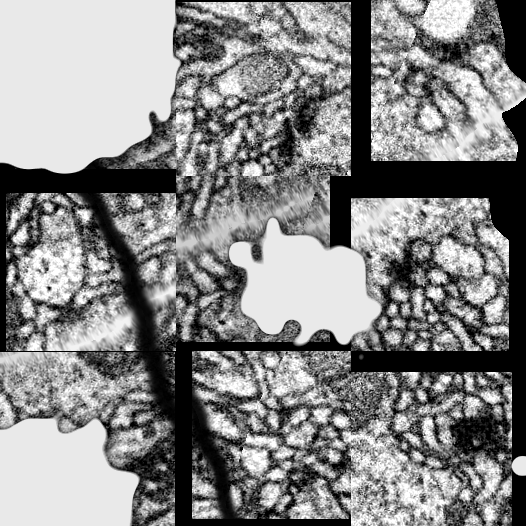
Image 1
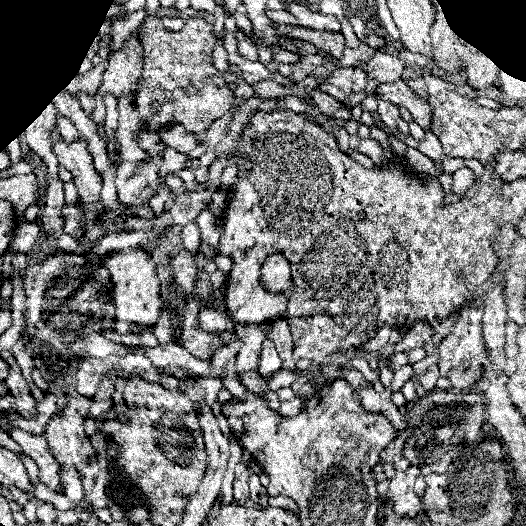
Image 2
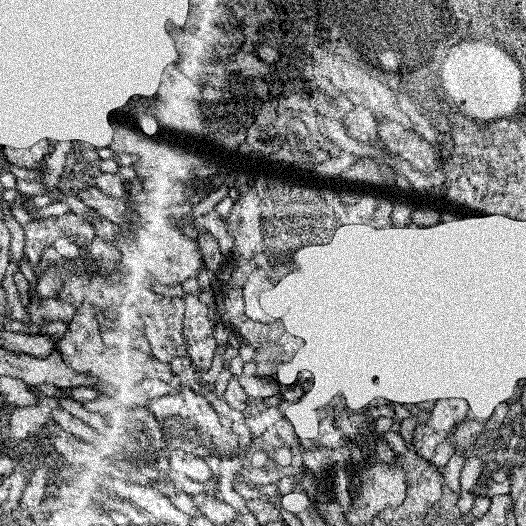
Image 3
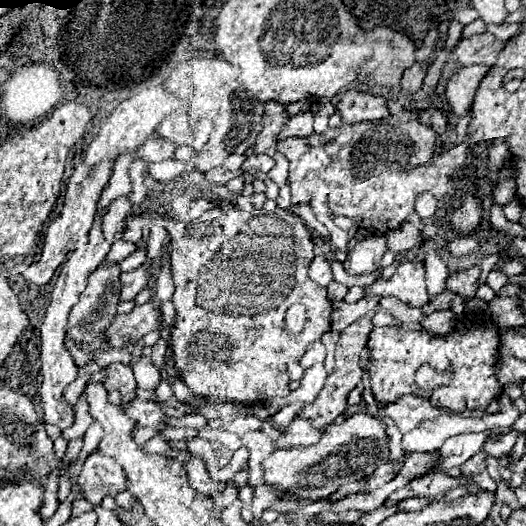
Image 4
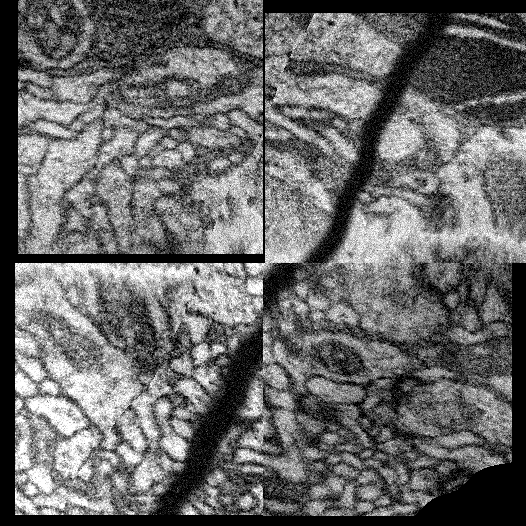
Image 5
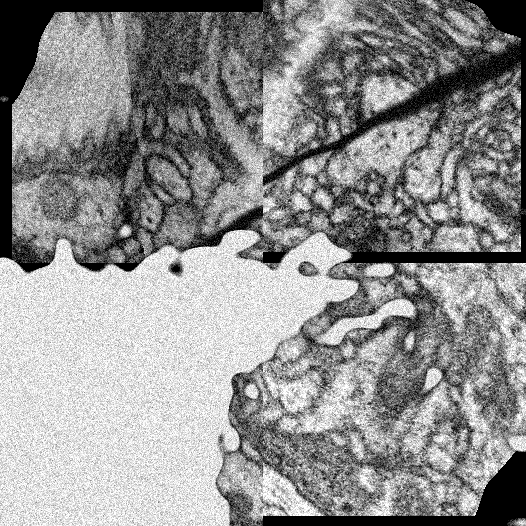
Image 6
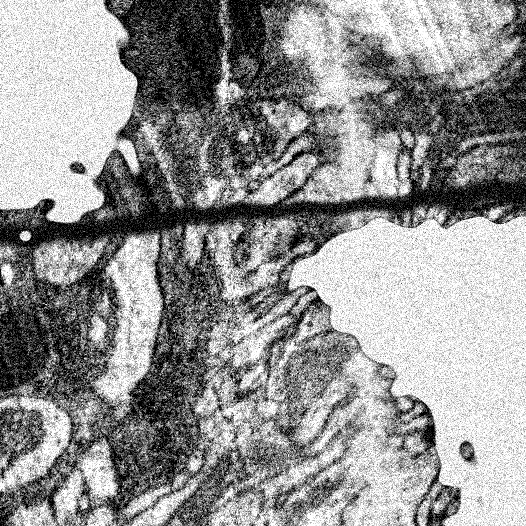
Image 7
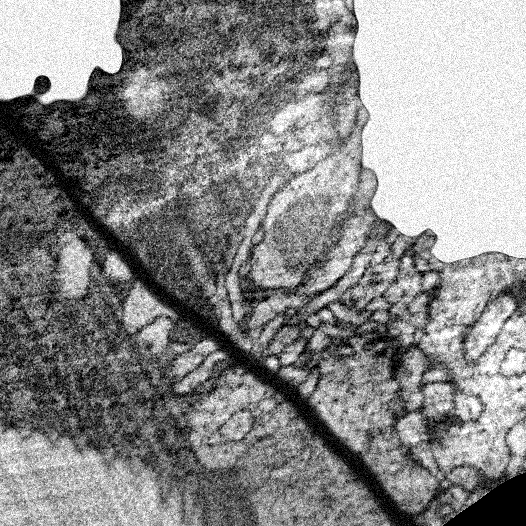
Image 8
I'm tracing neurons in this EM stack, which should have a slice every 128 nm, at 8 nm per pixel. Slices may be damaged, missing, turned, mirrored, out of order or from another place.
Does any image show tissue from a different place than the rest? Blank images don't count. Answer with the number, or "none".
none

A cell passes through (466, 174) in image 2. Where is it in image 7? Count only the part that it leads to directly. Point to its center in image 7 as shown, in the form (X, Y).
(103, 481)

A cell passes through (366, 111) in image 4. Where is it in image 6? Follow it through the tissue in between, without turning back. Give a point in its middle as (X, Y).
(162, 171)

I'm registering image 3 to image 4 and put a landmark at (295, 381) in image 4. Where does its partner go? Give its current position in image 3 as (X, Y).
(258, 362)

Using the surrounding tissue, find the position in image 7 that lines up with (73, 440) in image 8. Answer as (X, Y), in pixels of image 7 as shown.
(380, 64)

